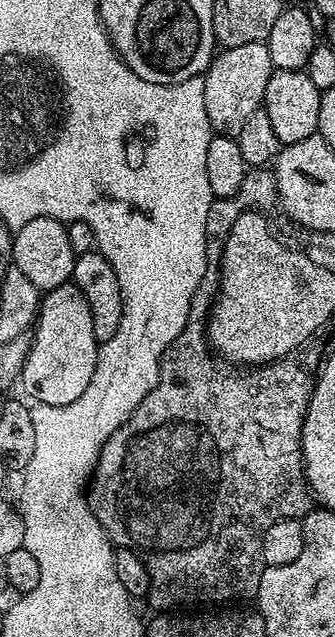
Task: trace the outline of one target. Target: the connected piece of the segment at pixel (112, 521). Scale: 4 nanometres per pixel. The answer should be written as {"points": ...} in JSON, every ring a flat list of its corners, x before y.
{"points":[[190,308,190,315,184,330,177,335,170,343,170,347,164,352,164,357,160,360,160,378,156,386,146,395,146,399,142,399,142,403,138,403,138,407,130,415,130,419,126,419,126,423,122,423,118,427,118,431,114,431,114,435,110,435,106,439,106,443,100,446,100,457,96,461,96,467,90,474,90,504,92,513,98,519,98,523,106,531,106,535,112,541,113,546,121,549,129,549,134,551,134,555,138,555,142,559,142,563,146,563,146,571,150,575,150,587,146,598,147,604,150,603,156,608,156,611,172,611,175,605,192,605,188,607,200,607,203,601,244,601,255,598,258,591,258,583,260,575,264,572,266,566,262,559,262,539,266,535,266,531,270,531,270,527,274,527,274,523,278,523,278,519,294,519,295,517,304,518,304,516,312,512,314,508,314,498,308,488,307,481,304,480,304,463,300,456,300,432,304,426,304,416,308,410,308,404,312,398,312,390,316,384,318,365,315,365,308,357,293,356,291,359,283,359,272,361,263,367,253,368,251,371,244,371,241,377,233,379,229,385,220,385,220,369,212,362,213,354,210,352,209,346,206,344,206,336,200,329,200,317,196,317,196,309]]}

